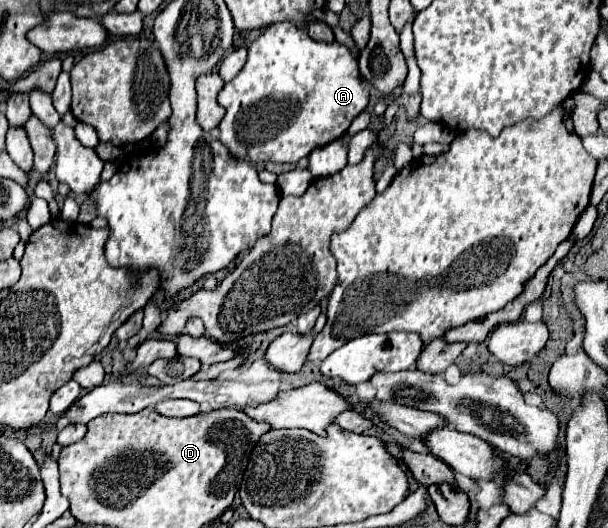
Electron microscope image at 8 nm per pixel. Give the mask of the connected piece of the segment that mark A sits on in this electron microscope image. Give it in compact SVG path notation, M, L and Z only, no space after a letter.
M289 22L273 24L261 32L261 36L249 46L249 56L241 72L223 86L219 92L219 104L225 106L227 114L219 124L221 142L239 160L253 160L257 164L265 162L299 162L309 156L315 148L325 146L341 138L351 120L365 110L369 102L369 84L359 80L357 60L351 52L333 42L321 44L309 38L305 30Z

